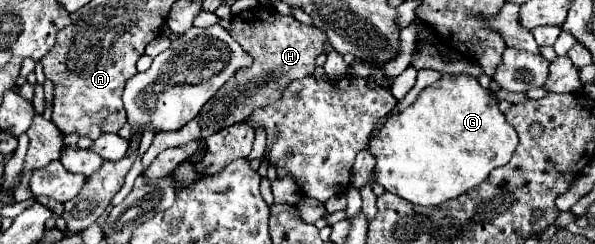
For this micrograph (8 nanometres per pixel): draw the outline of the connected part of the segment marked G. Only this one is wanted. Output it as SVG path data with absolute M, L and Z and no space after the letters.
M443 74L441 80L423 88L409 108L399 116L391 116L385 126L371 136L369 150L377 160L377 184L413 204L435 206L473 190L487 180L493 168L505 166L517 148L517 140L515 128L505 122L505 114L499 110L499 100L491 90L483 88L479 80L469 74Z

